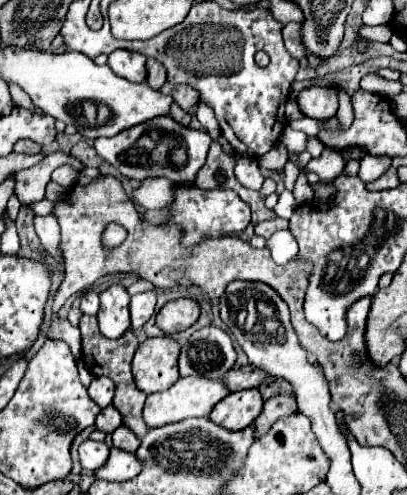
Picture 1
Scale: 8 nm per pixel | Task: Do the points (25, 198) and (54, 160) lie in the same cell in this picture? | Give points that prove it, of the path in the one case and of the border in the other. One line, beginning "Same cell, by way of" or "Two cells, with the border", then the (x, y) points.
Same cell, by way of (41, 177)

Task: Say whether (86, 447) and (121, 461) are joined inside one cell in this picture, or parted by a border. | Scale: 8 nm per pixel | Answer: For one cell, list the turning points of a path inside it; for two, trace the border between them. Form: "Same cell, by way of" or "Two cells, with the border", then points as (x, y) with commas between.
Two cells, with the border (94, 471), (96, 471), (98, 468), (100, 468), (100, 466), (103, 466), (105, 464), (105, 461), (108, 459), (110, 453), (109, 448)

